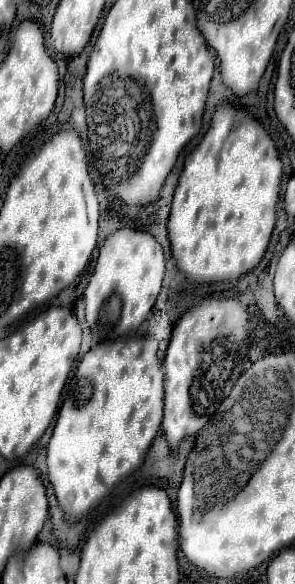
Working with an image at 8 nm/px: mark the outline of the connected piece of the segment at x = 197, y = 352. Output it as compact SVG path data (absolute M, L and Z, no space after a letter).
M204 299L178 319L164 359L166 395L162 431L172 449L178 449L186 437L196 435L230 395L246 365L246 323L248 313L236 299Z

